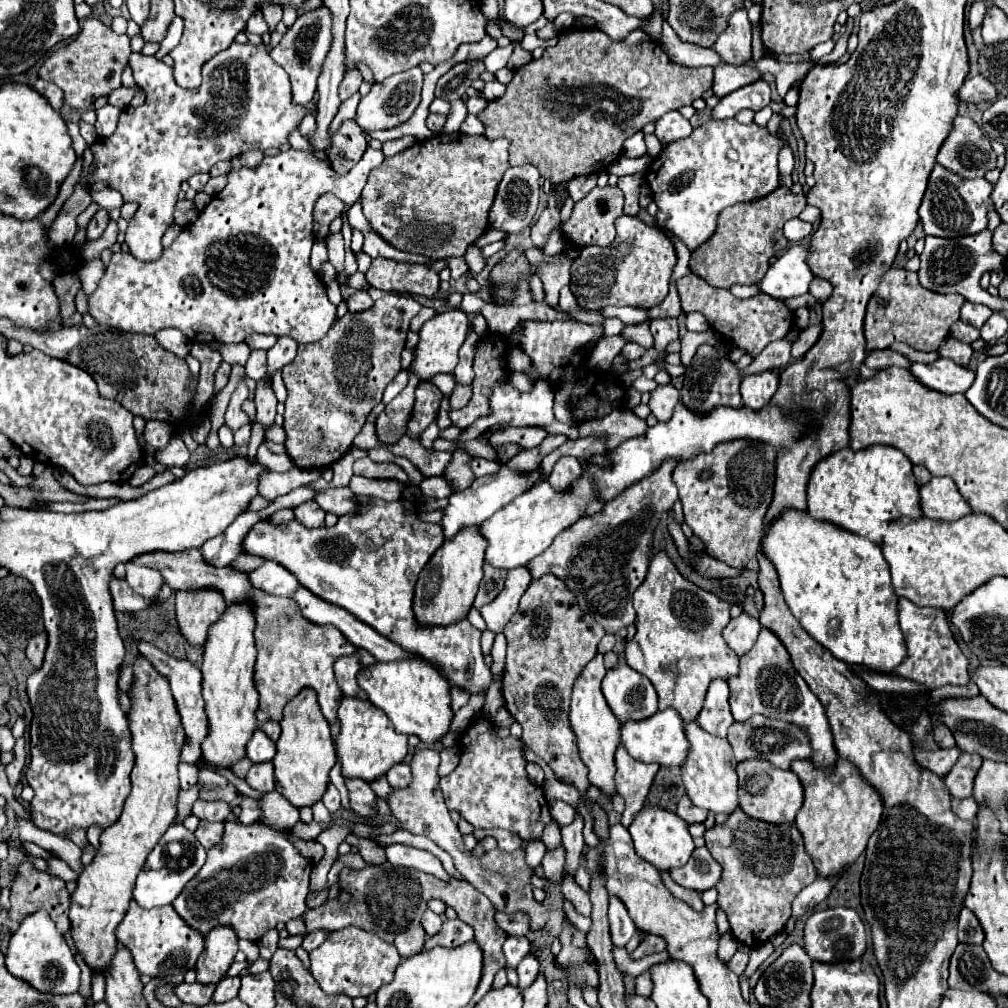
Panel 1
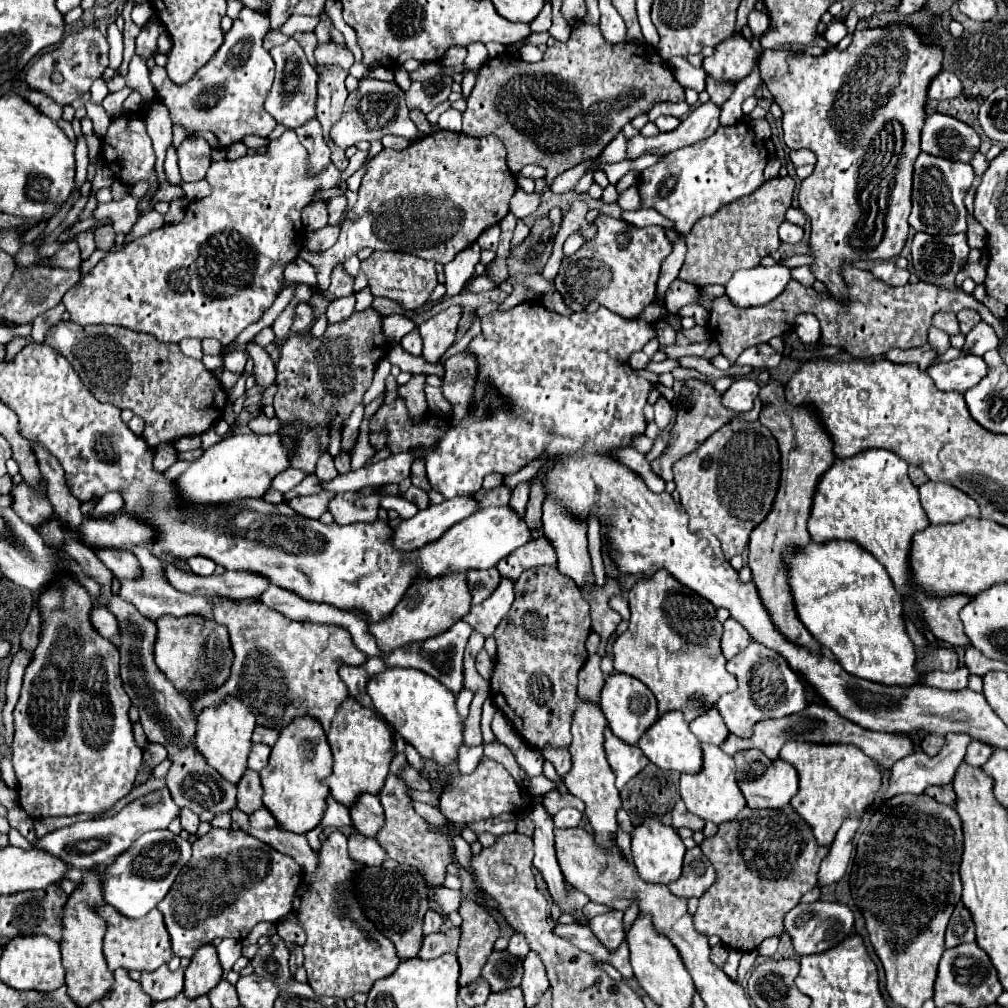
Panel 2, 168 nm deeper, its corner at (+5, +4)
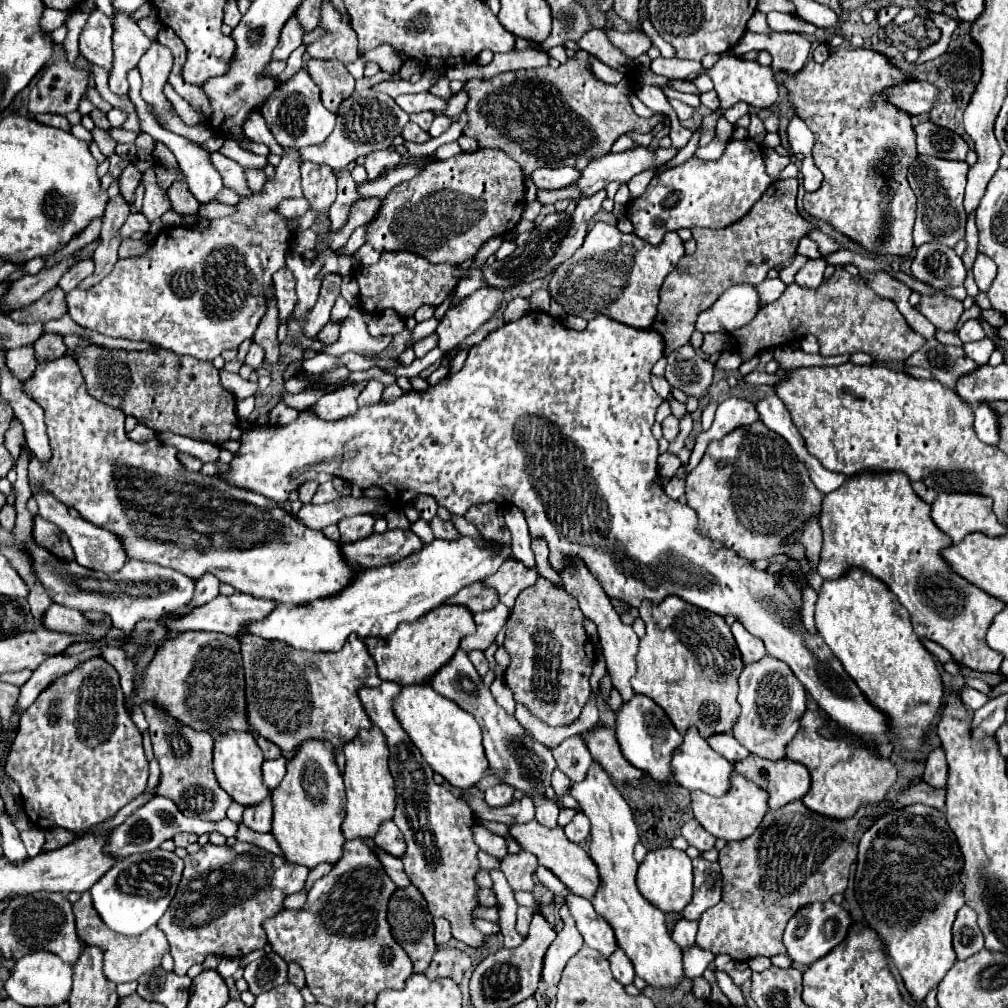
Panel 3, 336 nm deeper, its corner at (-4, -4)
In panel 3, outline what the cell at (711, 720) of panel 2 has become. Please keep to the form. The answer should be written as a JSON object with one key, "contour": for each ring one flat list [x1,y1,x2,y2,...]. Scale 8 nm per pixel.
{"contour":[[712,734,706,740,708,740,710,748,714,752,718,752,720,756,724,756,728,762,738,762,750,754,748,750,744,750,742,744,738,744,738,740,732,734]]}

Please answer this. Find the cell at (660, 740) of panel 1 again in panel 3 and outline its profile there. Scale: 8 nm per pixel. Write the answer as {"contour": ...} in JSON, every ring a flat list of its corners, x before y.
{"contour":[[692,726,686,730,682,744,672,752,670,770,672,770,672,778,680,786,684,786,688,790,702,790,712,796,722,796,728,790,728,774,732,770,732,764,726,758,722,758,720,754,716,754,708,746,708,742,698,734,696,726]]}

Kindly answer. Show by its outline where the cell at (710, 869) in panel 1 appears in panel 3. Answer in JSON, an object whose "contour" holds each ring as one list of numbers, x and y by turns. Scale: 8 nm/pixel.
{"contour":[[702,856,692,860,694,864,694,896,692,902,682,910,688,920,698,920,702,912,720,902,722,894,722,872,718,862,708,862]]}

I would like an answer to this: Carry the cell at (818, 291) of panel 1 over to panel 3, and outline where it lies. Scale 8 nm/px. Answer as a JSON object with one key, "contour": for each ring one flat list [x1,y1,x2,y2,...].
{"contour":[[822,258,810,260,806,266,802,266,796,274,796,284,806,288,818,288,822,284,822,276,826,270,826,262]]}

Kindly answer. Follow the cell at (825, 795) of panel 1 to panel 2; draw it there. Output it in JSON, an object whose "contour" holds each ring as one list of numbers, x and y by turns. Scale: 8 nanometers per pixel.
{"contour":[[787,742,779,752,779,758,791,762,799,772,799,792,791,800,795,812,799,812,813,828,819,844,829,846,847,816,863,814,879,796,881,768,865,756,857,746,849,744,805,744]]}

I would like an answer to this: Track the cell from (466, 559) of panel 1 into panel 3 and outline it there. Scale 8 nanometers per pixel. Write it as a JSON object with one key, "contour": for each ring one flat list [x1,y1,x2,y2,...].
{"contour":[[440,604,432,614,424,614,424,618,418,618,416,622,404,626,400,624,400,630,396,634,390,634,388,638,366,638,366,648,370,656,376,660,378,672,382,680,394,680,398,684,416,684,416,682,428,682,428,678,452,658,452,654,458,650,460,640,474,630,474,614,466,606,450,606]]}

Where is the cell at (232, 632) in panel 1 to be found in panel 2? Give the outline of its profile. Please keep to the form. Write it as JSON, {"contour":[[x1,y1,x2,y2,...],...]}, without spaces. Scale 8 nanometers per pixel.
{"contour":[[229,696,221,706,203,708,203,712,199,714,197,736,195,736,197,750,203,754,209,766,213,766,223,778,227,778,227,782,237,784,247,770,247,756,253,746,251,742,253,728,255,728,253,712,243,702]]}

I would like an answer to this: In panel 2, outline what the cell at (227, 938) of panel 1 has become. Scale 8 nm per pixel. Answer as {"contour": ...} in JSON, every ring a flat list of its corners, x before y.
{"contour":[[211,944,201,946,195,952,195,956,191,958,189,968,185,970,183,994,191,1000,197,996,203,996,211,988,215,988,221,978,223,978,223,970,221,970,221,964,217,960,215,946,211,946]]}

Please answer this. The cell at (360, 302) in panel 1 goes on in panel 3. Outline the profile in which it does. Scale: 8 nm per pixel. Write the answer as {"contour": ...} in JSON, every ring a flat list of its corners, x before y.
{"contour":[[340,320,340,322,328,322,326,326,324,326,324,330,320,330,320,334,318,334,318,338,324,342,324,344,332,344,332,342,336,342,338,340,338,334,340,334,340,326,342,326,342,322,344,320]]}

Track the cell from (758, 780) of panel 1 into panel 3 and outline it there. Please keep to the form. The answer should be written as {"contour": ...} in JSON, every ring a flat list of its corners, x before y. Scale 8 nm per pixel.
{"contour":[[750,754,748,758,736,762,734,770,768,792,770,810,778,810,794,800,804,798,806,790,810,788,808,770,788,758,766,760]]}

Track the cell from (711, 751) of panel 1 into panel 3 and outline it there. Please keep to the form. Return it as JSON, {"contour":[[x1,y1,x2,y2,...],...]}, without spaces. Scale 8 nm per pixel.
{"contour":[[732,770,730,788,722,798,708,796,700,790,692,792,692,812,704,830,708,830,716,838,724,838,730,842,730,840,744,840,748,834,752,834,752,830,756,830,756,826,762,822,764,814,768,812,768,806,766,806,764,790,756,788,754,782]]}

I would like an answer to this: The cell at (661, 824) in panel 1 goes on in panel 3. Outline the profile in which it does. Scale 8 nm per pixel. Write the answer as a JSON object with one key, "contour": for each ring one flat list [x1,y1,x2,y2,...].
{"contour":[[672,846,650,850,638,868,638,890,662,912,682,912,692,898,692,860]]}

